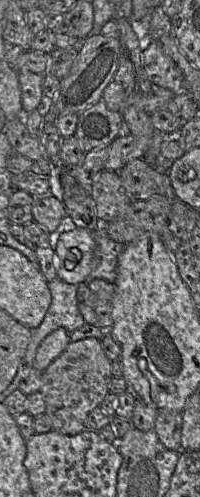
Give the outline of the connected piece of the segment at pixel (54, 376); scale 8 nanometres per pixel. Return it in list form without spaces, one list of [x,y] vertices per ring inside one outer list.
[[[85,338],[70,342],[66,349],[42,373],[42,394],[46,412],[52,421],[52,431],[74,436],[85,430],[89,413],[99,407],[110,393],[108,386],[113,377],[112,362],[107,358],[102,342],[97,338]]]

